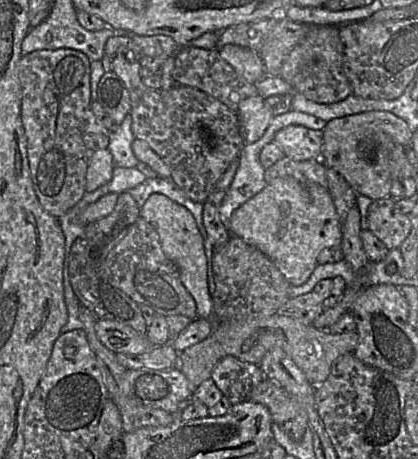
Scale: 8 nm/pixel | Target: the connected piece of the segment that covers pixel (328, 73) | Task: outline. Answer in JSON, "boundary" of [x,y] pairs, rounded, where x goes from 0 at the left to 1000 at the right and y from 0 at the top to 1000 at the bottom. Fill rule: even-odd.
{"boundary":[[[742,54],[732,78],[703,102],[682,131],[670,168],[737,218],[761,227],[794,227],[830,216],[842,205],[840,183],[821,150],[823,98],[811,81],[811,59]]]}

